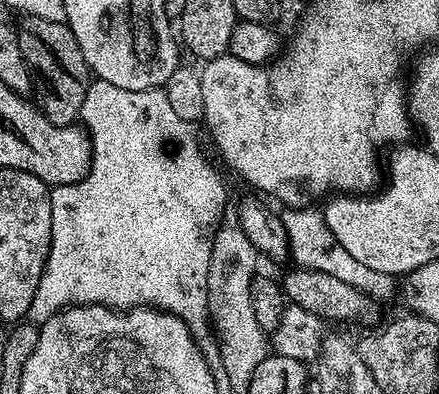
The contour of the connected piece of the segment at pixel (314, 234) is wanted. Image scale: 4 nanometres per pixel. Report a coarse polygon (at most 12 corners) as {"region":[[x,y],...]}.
{"region":[[286,208],[294,266],[324,271],[370,299],[394,278],[357,262],[331,235],[320,208]]}

